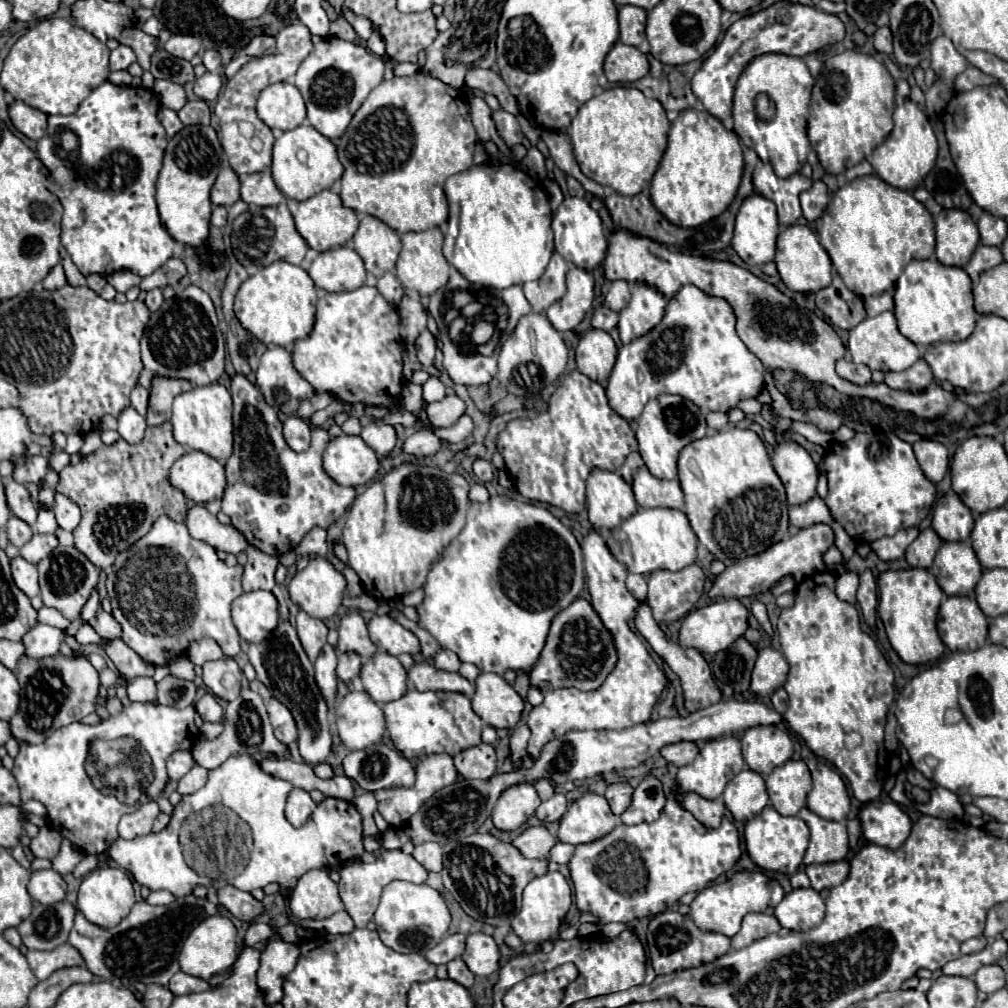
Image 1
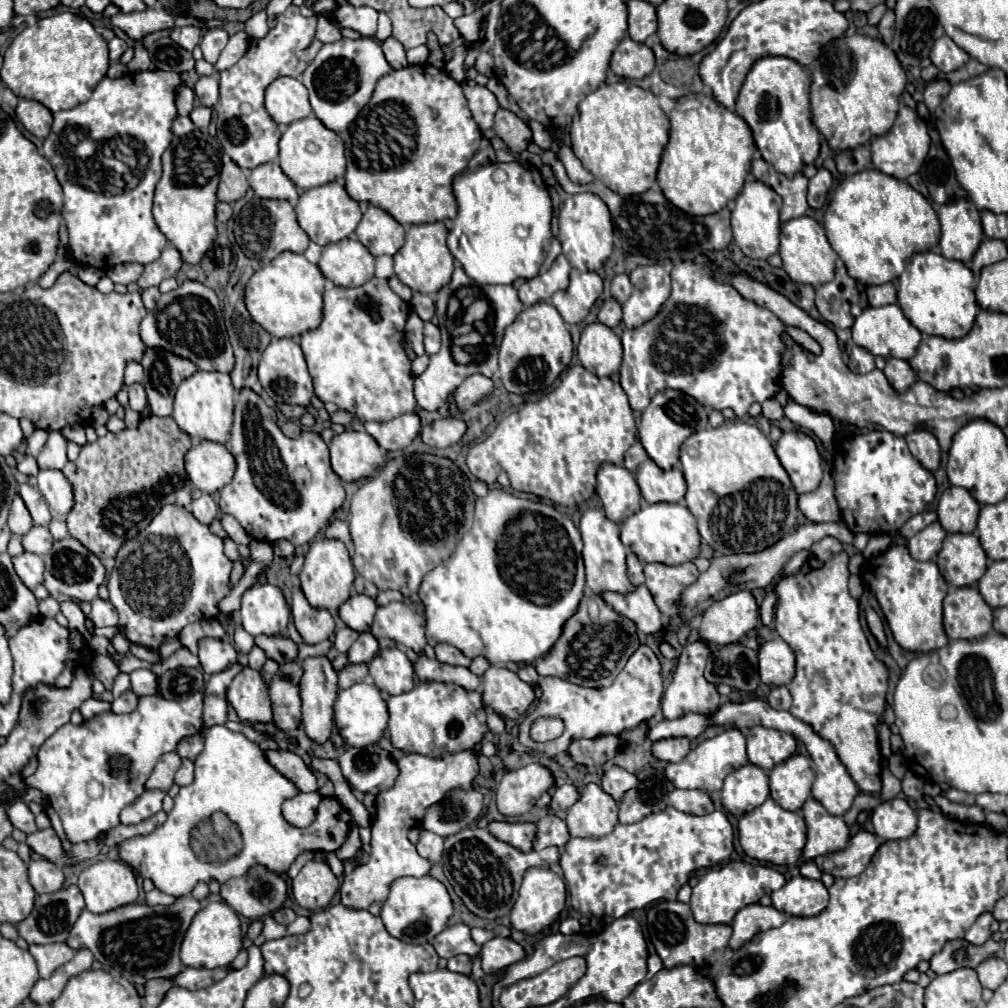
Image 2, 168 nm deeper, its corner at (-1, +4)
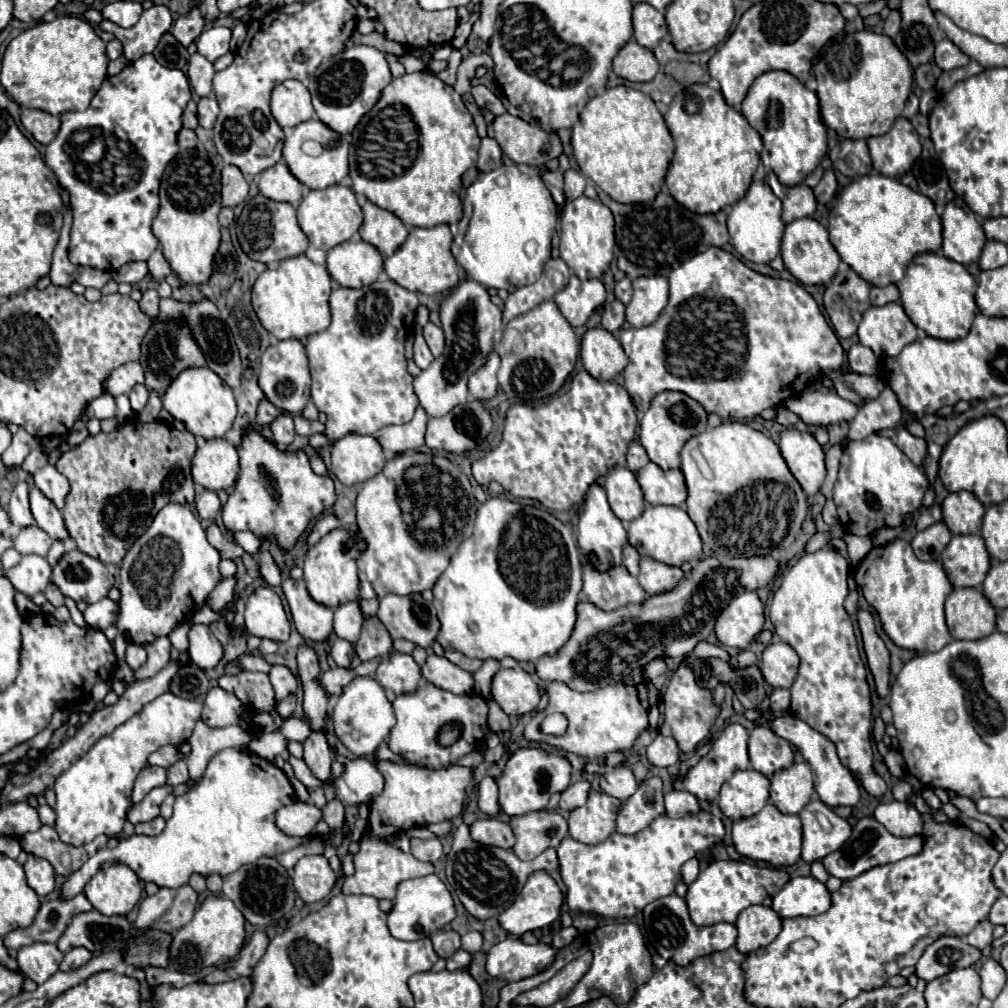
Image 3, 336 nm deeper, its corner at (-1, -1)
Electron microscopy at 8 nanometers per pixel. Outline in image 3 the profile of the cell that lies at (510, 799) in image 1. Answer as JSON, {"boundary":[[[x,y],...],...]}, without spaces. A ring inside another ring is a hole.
{"boundary":[[[522,747],[516,749],[498,779],[500,787],[500,805],[506,815],[524,815],[530,811],[544,809],[552,797],[552,793],[562,793],[570,785],[572,765],[566,755],[546,753],[538,747]]]}

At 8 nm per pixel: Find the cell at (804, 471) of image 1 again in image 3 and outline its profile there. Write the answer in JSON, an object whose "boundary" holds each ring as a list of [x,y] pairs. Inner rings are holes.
{"boundary":[[[796,427],[780,433],[780,453],[786,459],[792,475],[798,479],[806,495],[816,495],[826,479],[824,449],[812,433],[798,431]]]}

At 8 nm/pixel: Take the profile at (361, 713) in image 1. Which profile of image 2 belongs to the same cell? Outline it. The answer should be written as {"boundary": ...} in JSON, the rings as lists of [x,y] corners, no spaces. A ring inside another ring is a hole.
{"boundary":[[[358,682],[346,690],[340,690],[334,702],[334,724],[346,746],[364,748],[376,744],[382,738],[388,724],[388,708],[380,690],[372,682]]]}

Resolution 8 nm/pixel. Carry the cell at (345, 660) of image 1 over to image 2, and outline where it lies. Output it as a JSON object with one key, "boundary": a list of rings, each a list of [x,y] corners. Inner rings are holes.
{"boundary":[[[364,632],[358,636],[358,640],[348,650],[348,662],[350,664],[368,664],[372,656],[378,652],[378,642],[370,632]]]}

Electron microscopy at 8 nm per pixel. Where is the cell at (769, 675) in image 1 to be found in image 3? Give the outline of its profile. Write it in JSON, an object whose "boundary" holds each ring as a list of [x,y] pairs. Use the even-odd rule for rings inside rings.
{"boundary":[[[770,643],[762,655],[762,675],[768,685],[788,689],[796,679],[798,663],[798,653],[788,643]]]}

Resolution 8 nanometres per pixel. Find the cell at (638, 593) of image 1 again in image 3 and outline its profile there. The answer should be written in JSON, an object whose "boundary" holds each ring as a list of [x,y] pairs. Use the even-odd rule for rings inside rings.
{"boundary":[[[630,543],[624,545],[624,549],[622,549],[622,559],[624,559],[624,567],[626,567],[632,575],[638,575],[638,559],[640,559],[640,555],[638,555],[638,551],[636,551]]]}

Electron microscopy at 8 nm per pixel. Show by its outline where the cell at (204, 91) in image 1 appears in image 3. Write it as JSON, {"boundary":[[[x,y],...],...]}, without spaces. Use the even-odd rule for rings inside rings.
{"boundary":[[[210,95],[210,97],[204,97],[198,101],[198,119],[200,119],[200,125],[210,131],[216,123],[216,117],[219,114],[219,106],[216,103],[216,97]]]}

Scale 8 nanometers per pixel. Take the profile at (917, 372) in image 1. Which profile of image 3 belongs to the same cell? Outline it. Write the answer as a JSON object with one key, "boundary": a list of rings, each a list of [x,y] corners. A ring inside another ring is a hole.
{"boundary":[[[884,387],[884,391],[866,403],[862,403],[858,415],[850,421],[848,441],[864,439],[878,431],[896,429],[902,419],[902,407],[890,387]]]}

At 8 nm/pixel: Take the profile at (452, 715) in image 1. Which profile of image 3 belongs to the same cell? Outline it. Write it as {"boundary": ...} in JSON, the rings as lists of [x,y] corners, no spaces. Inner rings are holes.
{"boundary":[[[422,681],[414,693],[398,695],[392,701],[392,707],[396,713],[396,725],[390,731],[388,747],[410,765],[446,769],[460,757],[482,747],[488,729],[488,705],[480,695],[454,695]]]}

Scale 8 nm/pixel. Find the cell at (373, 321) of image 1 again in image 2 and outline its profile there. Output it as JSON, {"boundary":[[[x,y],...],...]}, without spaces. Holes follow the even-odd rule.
{"boundary":[[[382,278],[358,288],[332,286],[324,292],[324,316],[316,330],[300,336],[300,348],[322,402],[334,402],[354,412],[360,422],[386,422],[414,412],[410,360],[404,352],[404,324],[410,306],[400,300]]]}

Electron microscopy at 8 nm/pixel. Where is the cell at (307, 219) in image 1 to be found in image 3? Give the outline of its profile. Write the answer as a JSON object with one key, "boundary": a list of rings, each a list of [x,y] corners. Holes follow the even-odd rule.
{"boundary":[[[332,185],[322,191],[310,191],[302,199],[302,203],[298,207],[298,223],[314,247],[328,251],[340,243],[348,241],[358,231],[358,227],[362,225],[362,209],[350,187]]]}

